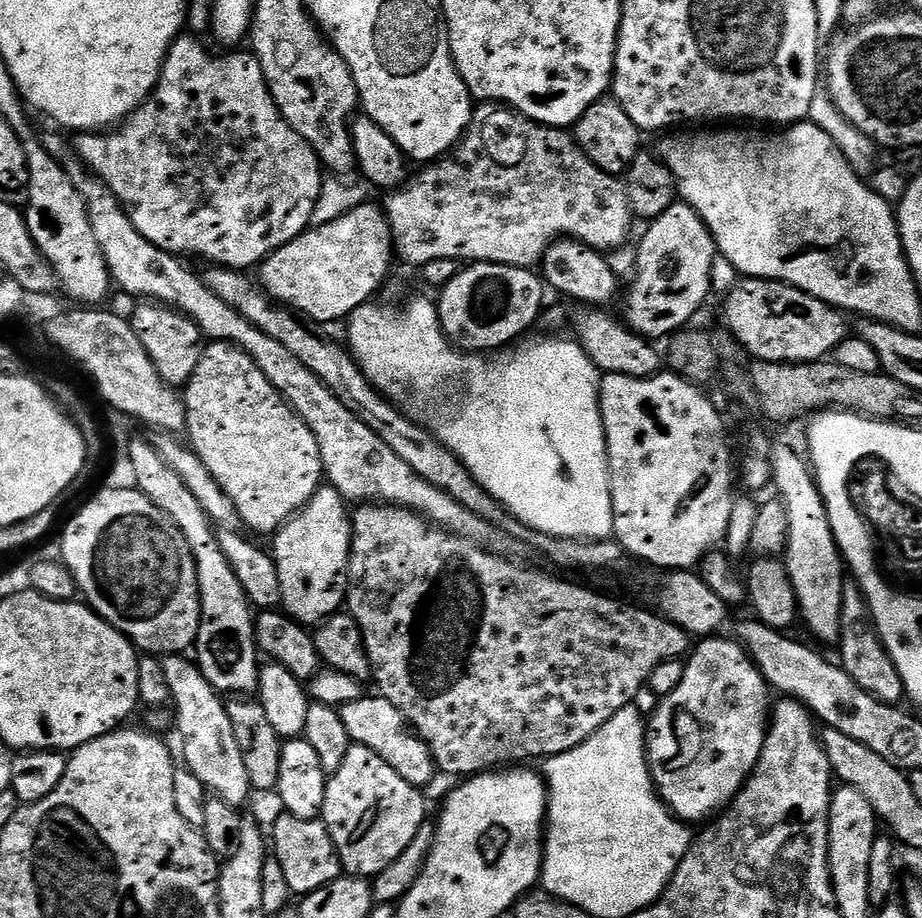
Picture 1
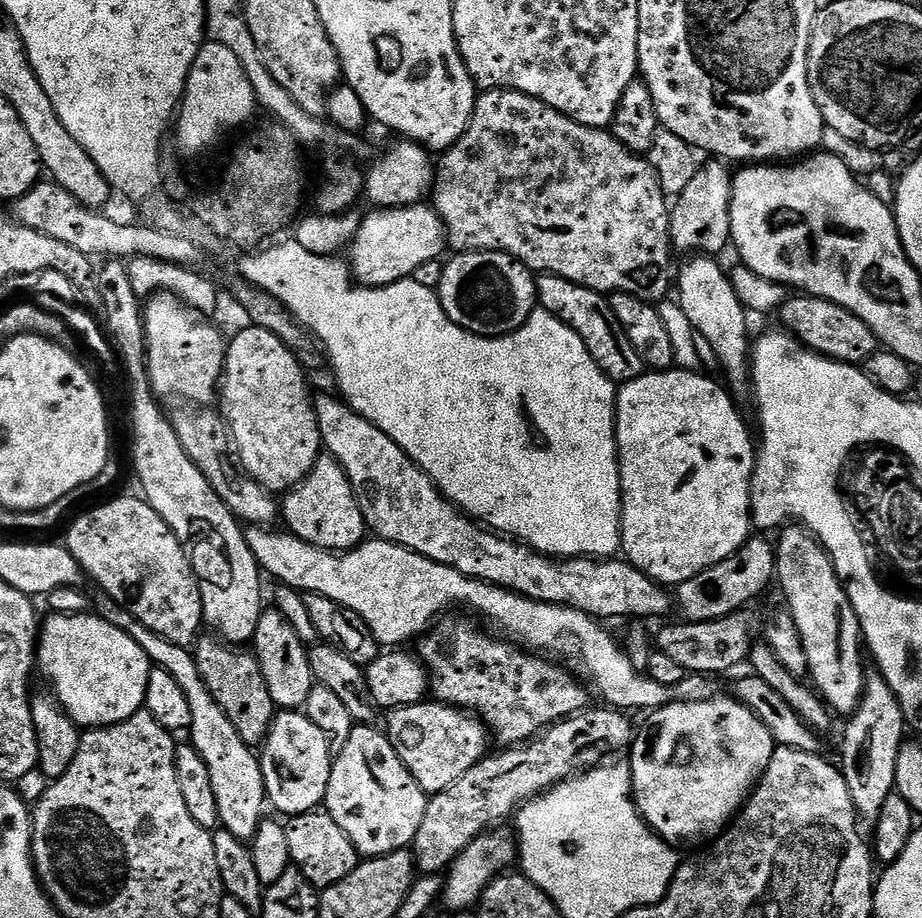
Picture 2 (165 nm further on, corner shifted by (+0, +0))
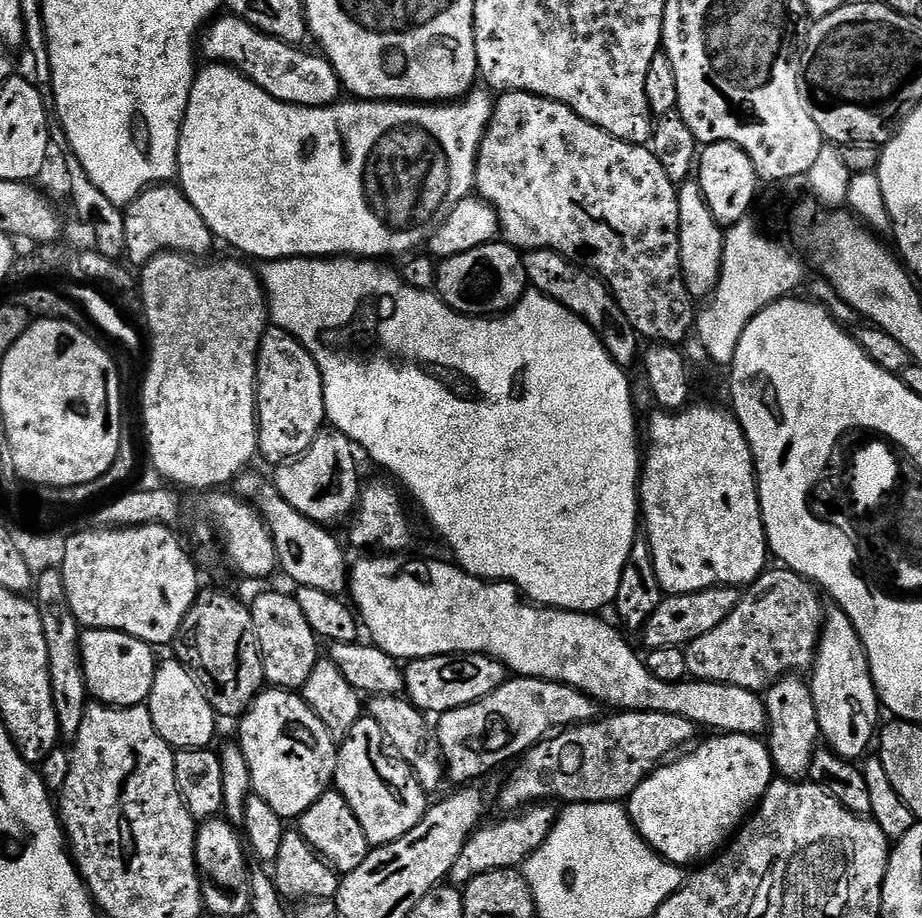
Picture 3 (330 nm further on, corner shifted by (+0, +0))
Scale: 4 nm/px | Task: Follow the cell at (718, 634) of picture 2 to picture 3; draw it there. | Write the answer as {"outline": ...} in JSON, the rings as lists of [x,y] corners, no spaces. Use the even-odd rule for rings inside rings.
{"outline":[[[772,566],[761,572],[754,583],[747,585],[738,606],[734,606],[726,622],[714,626],[710,634],[702,634],[702,638],[694,638],[694,642],[684,645],[689,677],[693,680],[742,686],[742,690],[763,694],[784,675],[803,673],[803,668],[804,671],[811,669],[812,662],[816,659],[816,644],[820,640],[820,626],[824,622],[826,611],[825,605],[820,605],[819,595],[821,593],[814,587],[813,581],[805,580],[789,568]]]}

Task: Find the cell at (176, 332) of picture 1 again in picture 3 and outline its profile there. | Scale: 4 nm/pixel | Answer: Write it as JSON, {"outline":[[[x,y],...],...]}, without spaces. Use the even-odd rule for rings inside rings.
{"outline":[[[175,183],[154,184],[123,209],[127,263],[132,266],[149,264],[163,252],[178,252],[193,258],[204,258],[214,245],[210,226],[202,222],[202,214],[190,206],[190,198]]]}

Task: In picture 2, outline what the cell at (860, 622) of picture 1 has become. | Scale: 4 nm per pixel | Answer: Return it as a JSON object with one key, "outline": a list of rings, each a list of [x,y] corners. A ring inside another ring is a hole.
{"outline":[[[872,670],[864,677],[864,693],[860,696],[860,704],[855,712],[847,717],[844,728],[844,741],[840,744],[840,760],[838,767],[846,778],[846,790],[850,790],[850,798],[856,807],[857,817],[861,821],[874,822],[886,798],[893,795],[896,787],[894,770],[898,760],[898,750],[906,743],[906,721],[896,695],[890,690],[883,674]]]}

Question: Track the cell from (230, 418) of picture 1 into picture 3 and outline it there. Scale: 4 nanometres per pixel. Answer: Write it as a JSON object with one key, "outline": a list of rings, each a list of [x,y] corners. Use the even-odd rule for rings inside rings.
{"outline":[[[272,326],[260,343],[256,367],[256,421],[261,457],[279,466],[289,463],[312,445],[326,424],[324,387],[318,362],[289,332]]]}

